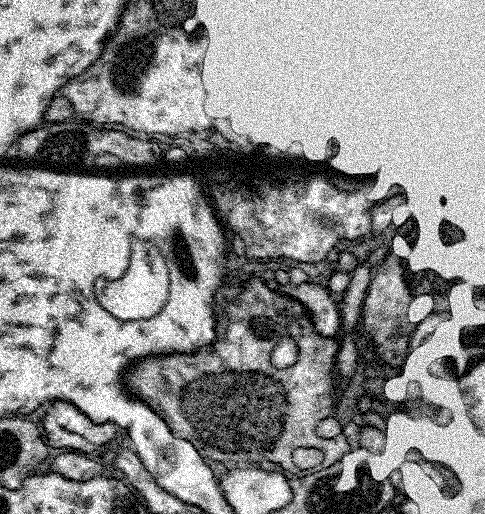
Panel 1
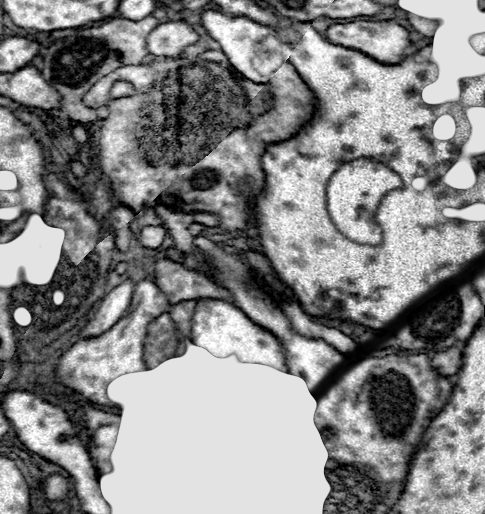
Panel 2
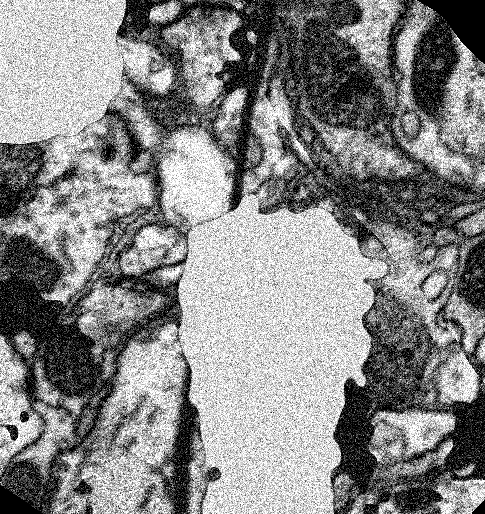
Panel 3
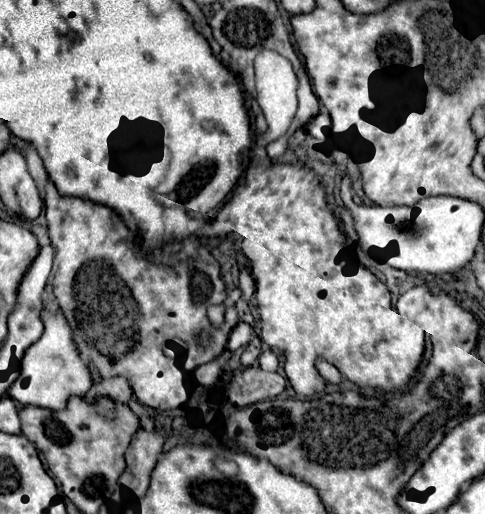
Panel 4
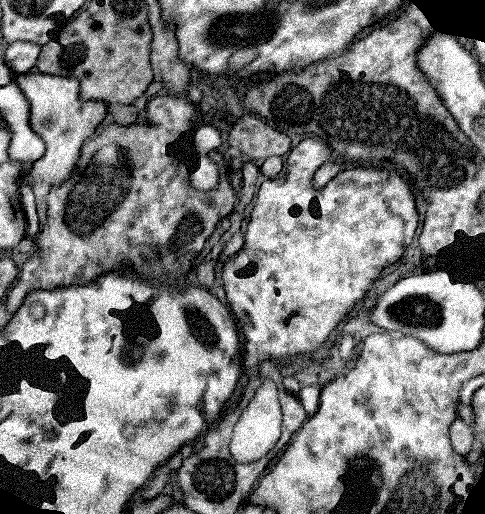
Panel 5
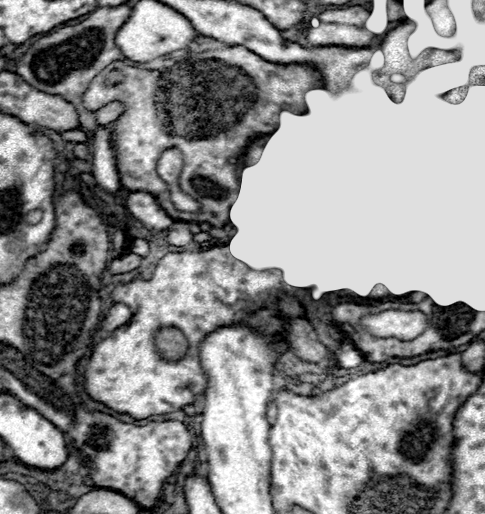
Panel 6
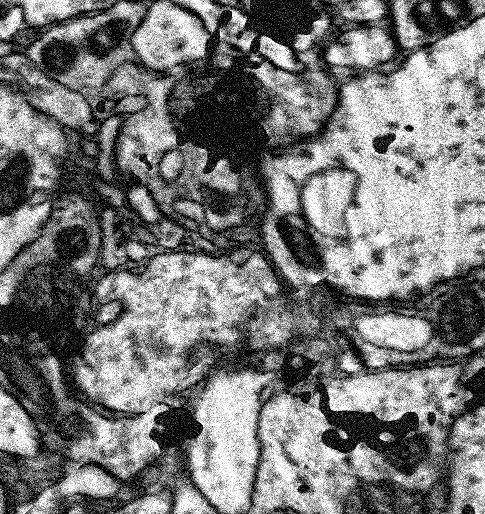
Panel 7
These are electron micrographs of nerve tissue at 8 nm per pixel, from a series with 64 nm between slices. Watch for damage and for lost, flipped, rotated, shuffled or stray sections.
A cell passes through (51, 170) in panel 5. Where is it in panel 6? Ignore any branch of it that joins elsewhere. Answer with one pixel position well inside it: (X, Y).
(155, 30)

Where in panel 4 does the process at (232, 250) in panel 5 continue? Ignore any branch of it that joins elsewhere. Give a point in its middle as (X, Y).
(247, 286)

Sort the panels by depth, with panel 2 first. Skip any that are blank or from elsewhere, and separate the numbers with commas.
2, 3, 1, 6, 7, 4, 5

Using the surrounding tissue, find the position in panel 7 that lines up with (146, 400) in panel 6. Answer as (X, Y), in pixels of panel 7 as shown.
(122, 398)

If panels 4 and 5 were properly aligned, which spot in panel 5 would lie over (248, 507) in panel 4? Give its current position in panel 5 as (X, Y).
(280, 17)

